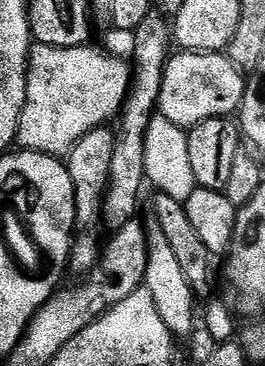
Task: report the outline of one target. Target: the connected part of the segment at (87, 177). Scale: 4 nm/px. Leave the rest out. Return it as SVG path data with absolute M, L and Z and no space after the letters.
M99 127L86 134L72 147L66 157L66 166L70 173L70 179L74 183L74 195L75 195L75 223L76 231L74 233L74 239L71 253L69 255L69 272L73 272L76 277L84 277L91 274L93 268L99 263L102 255L102 239L100 243L100 231L99 227L102 227L103 220L103 195L107 191L110 164L113 161L114 145L116 144L115 132L113 130L108 131L109 128Z

